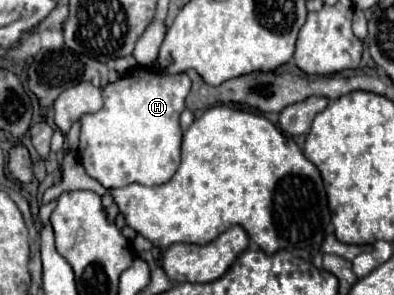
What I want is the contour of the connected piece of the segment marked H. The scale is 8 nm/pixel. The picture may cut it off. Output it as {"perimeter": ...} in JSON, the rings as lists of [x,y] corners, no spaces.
{"perimeter":[[[137,67],[127,75],[119,77],[115,83],[103,87],[103,107],[97,113],[87,113],[79,119],[81,123],[81,139],[79,139],[79,161],[85,167],[87,175],[97,179],[103,187],[127,187],[131,183],[139,185],[161,185],[167,183],[179,167],[181,155],[181,139],[183,131],[179,125],[179,117],[185,109],[185,97],[191,89],[191,81],[187,73],[167,75],[157,69]]]}

